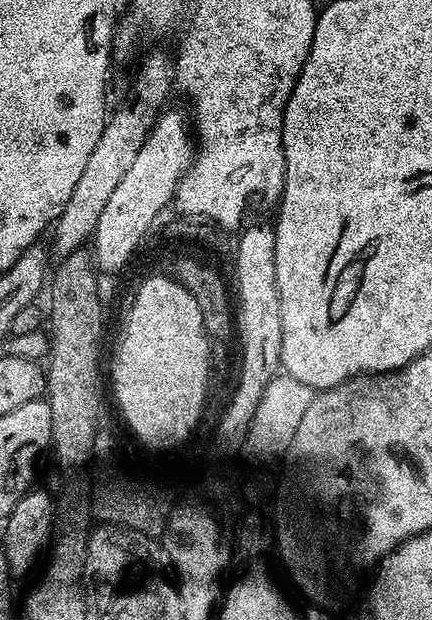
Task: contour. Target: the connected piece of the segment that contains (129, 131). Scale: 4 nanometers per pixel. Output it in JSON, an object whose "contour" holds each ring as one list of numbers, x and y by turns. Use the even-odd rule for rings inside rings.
{"contour":[[150,53,143,59,142,66,134,77,134,97,128,98,115,113,113,110,107,116,104,131,100,131,100,140,96,147,92,147,92,155,88,155,88,163,76,183,76,188,72,190,72,196,68,203,64,203,64,211,60,211,52,226,55,258,64,258,91,240,112,191,116,191,120,179,124,179,124,174,132,168,136,154,140,147,144,147,146,138,150,136,151,129,163,112,162,103,173,88,173,79,174,67,170,55]]}

